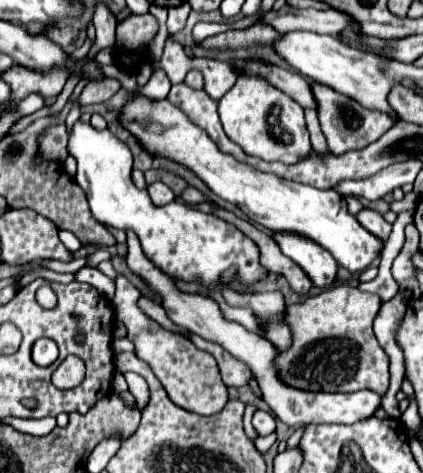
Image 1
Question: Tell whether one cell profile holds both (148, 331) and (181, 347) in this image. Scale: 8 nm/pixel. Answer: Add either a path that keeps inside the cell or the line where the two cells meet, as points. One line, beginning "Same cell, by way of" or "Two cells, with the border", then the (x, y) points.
Same cell, by way of (162, 337)

